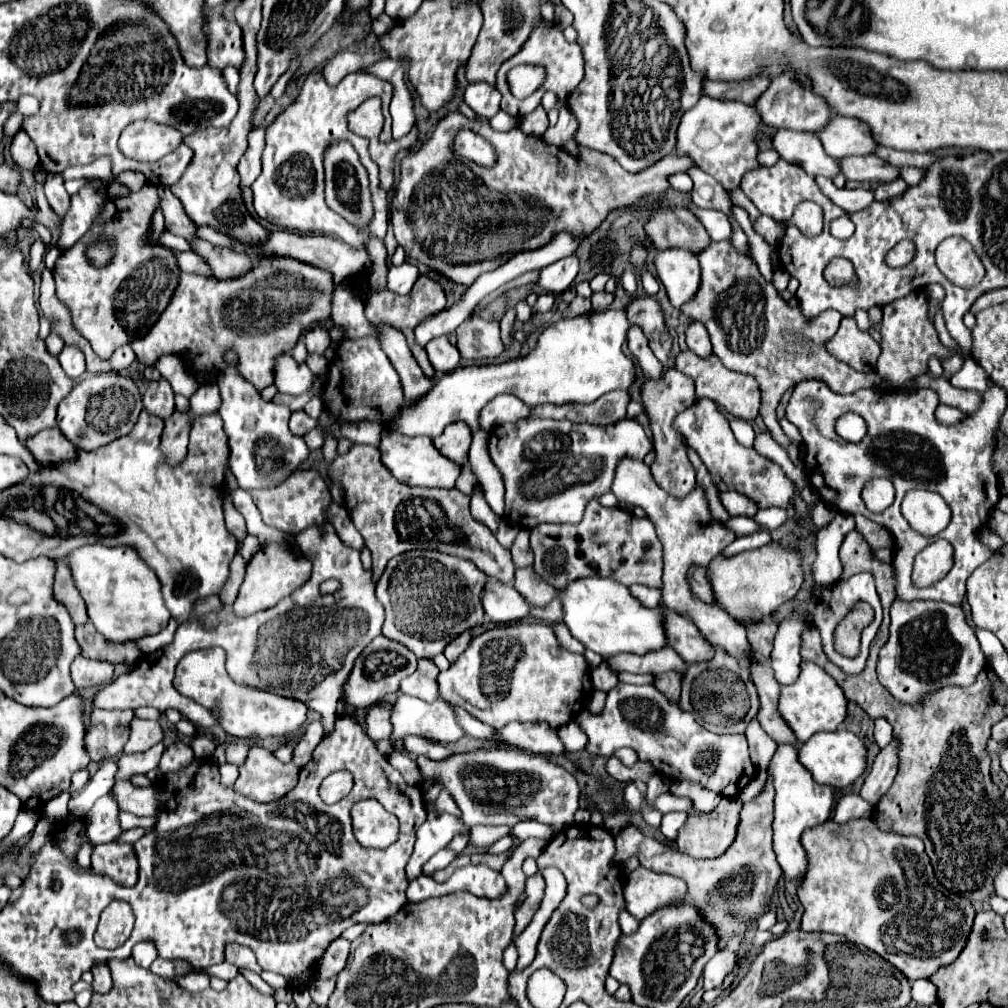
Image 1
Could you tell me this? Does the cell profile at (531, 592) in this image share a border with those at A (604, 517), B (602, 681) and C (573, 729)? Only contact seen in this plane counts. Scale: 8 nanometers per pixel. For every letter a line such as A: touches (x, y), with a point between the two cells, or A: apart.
A: touches (544, 580)
B: apart
C: apart

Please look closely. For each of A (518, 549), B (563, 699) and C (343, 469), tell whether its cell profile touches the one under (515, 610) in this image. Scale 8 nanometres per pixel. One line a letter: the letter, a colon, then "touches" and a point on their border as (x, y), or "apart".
A: apart
B: touches (518, 621)
C: touches (500, 581)

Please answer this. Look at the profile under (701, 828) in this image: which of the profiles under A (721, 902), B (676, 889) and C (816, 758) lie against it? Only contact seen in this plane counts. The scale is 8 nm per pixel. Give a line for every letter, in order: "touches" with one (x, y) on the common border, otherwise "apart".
A: touches (726, 849)
B: apart
C: apart

